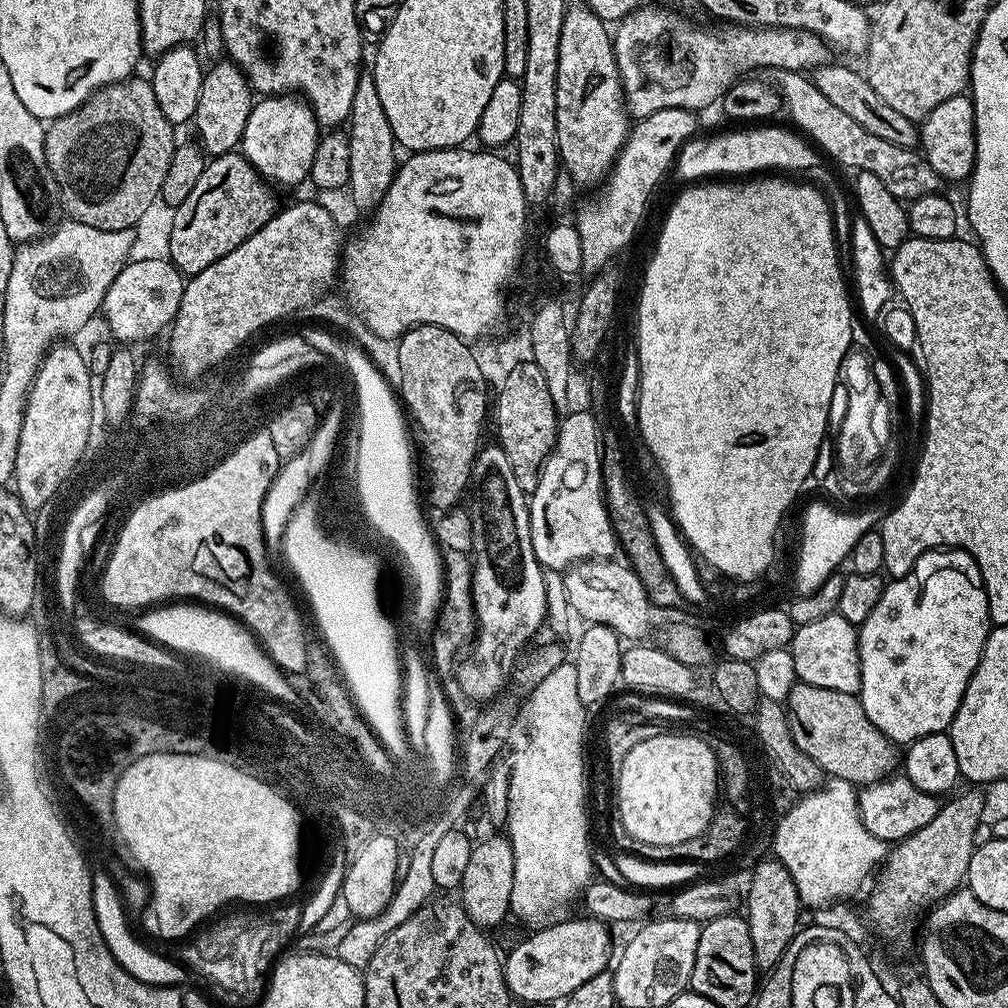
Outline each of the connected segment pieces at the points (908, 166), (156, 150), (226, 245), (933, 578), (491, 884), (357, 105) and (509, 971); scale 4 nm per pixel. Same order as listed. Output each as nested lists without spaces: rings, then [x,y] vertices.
[[[780,70],[775,76],[774,84],[780,93],[783,111],[788,111],[789,118],[797,124],[795,127],[813,145],[818,146],[827,159],[829,156],[830,159],[837,160],[844,168],[875,174],[886,185],[886,190],[890,190],[890,194],[897,196],[901,202],[911,202],[926,194],[941,191],[939,174],[919,151],[894,146],[894,142],[886,142],[870,134],[870,130],[862,130],[862,125],[838,110],[838,106],[833,106],[805,73]]]
[[[129,78],[93,92],[70,114],[59,116],[44,129],[44,153],[52,178],[60,189],[62,212],[68,220],[94,226],[94,230],[135,229],[138,218],[159,197],[166,170],[178,145],[174,125],[162,114],[147,79]]]
[[[239,151],[227,152],[207,161],[190,195],[177,208],[170,234],[169,259],[186,276],[200,273],[218,258],[252,237],[279,211],[273,187]]]
[[[928,549],[923,552],[916,559],[912,571],[904,576],[889,579],[885,583],[882,598],[878,598],[878,606],[870,610],[870,618],[866,618],[866,622],[858,625],[860,638],[860,691],[858,695],[862,710],[866,710],[866,718],[870,718],[870,722],[874,722],[878,730],[882,730],[885,738],[897,746],[911,745],[913,740],[921,740],[924,736],[935,732],[947,733],[951,729],[954,714],[966,694],[966,686],[982,658],[982,650],[988,640],[989,631],[988,595],[984,589],[984,579],[980,573],[980,567],[976,564],[976,559],[964,549]]]
[[[507,835],[492,836],[473,847],[470,862],[463,871],[458,887],[458,899],[466,914],[476,925],[485,930],[493,930],[504,919],[509,919],[512,903],[510,890],[514,890],[514,850]]]
[[[361,73],[358,87],[354,94],[351,113],[346,121],[348,141],[350,142],[350,178],[348,194],[353,204],[366,212],[375,211],[379,207],[386,190],[393,182],[398,159],[398,145],[390,129],[389,118],[382,107],[378,96],[377,84],[371,73]]]
[[[593,918],[564,919],[537,927],[533,931],[536,933],[514,945],[512,953],[503,961],[504,981],[517,1001],[525,1000],[528,1004],[548,1004],[551,1000],[563,1002],[582,986],[582,982],[590,982],[594,974],[609,967],[613,959],[609,925]]]

